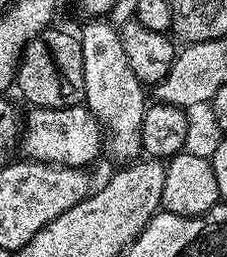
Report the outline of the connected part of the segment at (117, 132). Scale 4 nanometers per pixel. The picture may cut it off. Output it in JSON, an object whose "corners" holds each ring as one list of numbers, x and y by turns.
{"corners":[[92,18,85,24,88,25,78,32,84,71,84,104,104,129,107,155,109,152,119,162,135,161,142,152,145,85,140,83,138,74,130,70,117,25,104,18]]}

